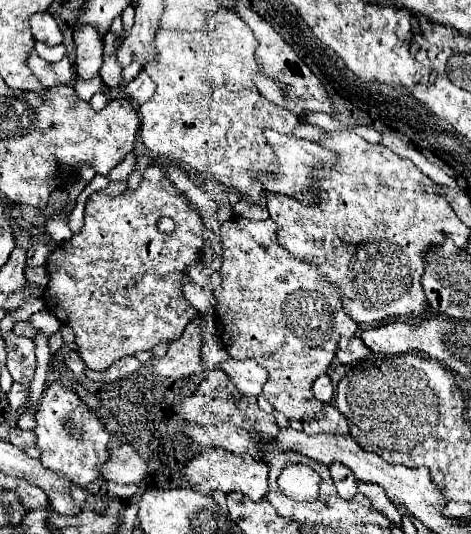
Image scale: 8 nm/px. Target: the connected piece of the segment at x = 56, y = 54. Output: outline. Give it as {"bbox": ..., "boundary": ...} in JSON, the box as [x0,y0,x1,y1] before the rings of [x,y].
{"bbox":[35,42,65,62],"boundary":[[[35,42],[35,50],[39,52],[41,58],[49,60],[49,62],[57,62],[65,56],[65,46],[59,44],[59,46],[47,46],[45,42]]]}

